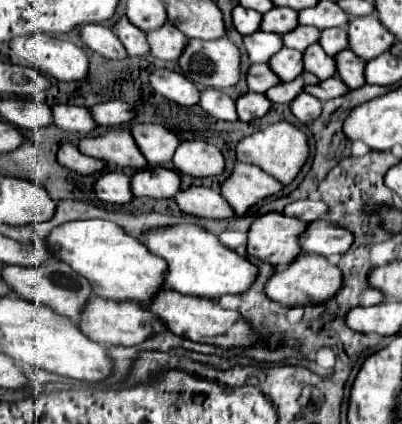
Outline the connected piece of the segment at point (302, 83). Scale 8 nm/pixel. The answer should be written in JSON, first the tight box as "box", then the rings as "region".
{"box":[266,73,320,105],"region":[[[302,73],[298,79],[290,81],[290,83],[280,83],[272,89],[266,91],[266,97],[272,101],[272,103],[284,103],[284,105],[290,105],[290,101],[294,101],[294,97],[298,97],[298,93],[306,87],[306,85],[318,85],[320,79],[314,77],[312,73]]]}

